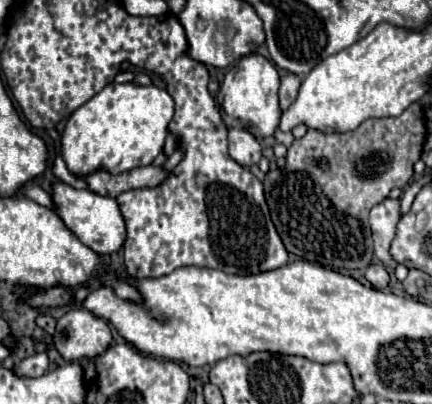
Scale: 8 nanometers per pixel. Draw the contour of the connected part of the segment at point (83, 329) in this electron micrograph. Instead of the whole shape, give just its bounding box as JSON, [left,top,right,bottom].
[53,308,113,362]

